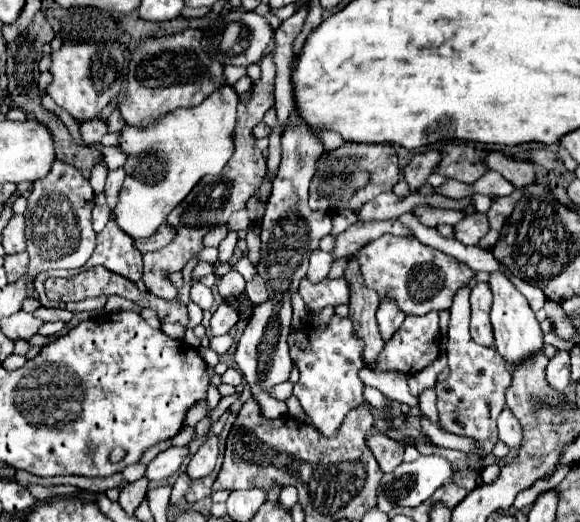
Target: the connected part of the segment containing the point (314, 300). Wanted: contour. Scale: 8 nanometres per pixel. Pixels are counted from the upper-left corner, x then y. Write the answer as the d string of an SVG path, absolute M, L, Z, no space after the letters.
M302 278L298 294L306 302L308 312L320 312L326 306L340 306L350 302L350 286L344 278L324 278L320 282L310 282L308 278Z

